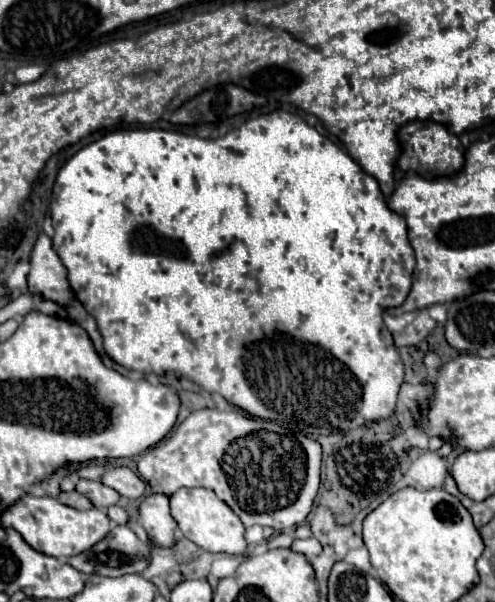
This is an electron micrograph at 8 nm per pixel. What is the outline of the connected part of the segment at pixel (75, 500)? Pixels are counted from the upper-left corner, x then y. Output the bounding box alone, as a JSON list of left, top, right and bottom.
[58,491,92,509]

